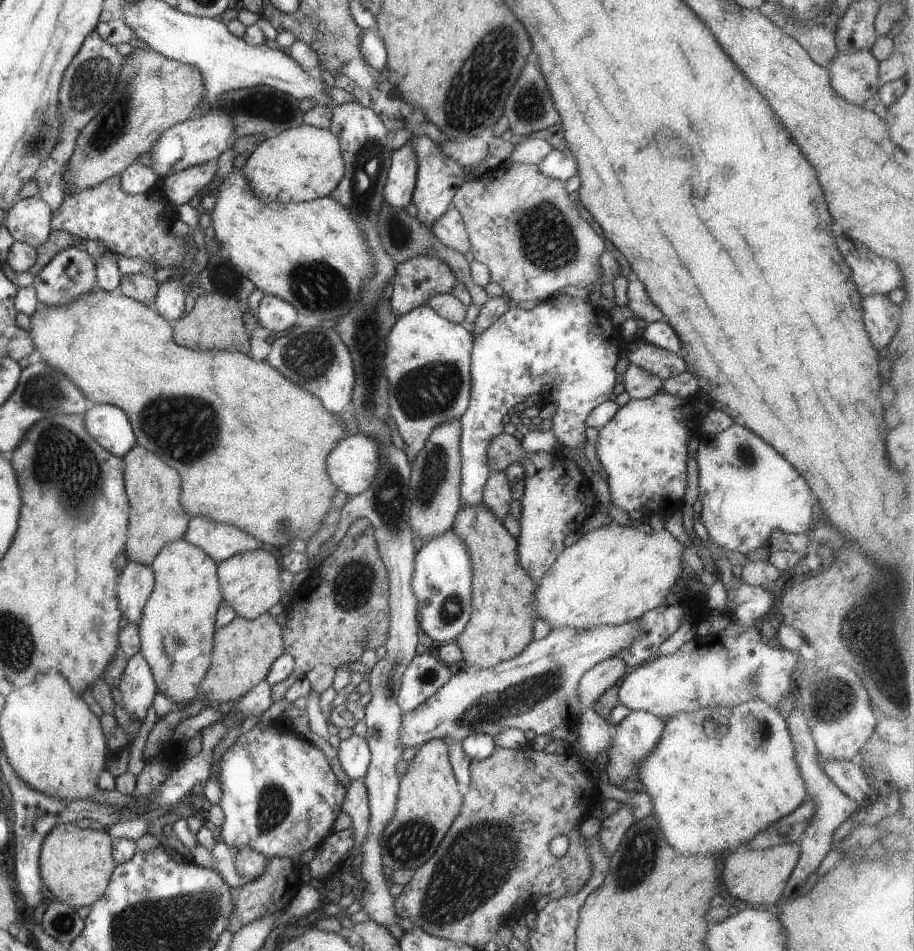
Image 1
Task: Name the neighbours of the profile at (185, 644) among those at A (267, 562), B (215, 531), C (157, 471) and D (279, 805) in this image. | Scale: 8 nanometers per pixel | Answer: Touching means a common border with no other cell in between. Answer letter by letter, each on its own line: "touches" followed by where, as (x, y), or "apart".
A: touches (218, 581)
B: touches (200, 549)
C: touches (162, 547)
D: apart

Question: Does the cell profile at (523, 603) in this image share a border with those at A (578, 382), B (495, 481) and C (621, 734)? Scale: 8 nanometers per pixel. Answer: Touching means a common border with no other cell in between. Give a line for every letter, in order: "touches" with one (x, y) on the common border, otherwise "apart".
A: touches (470, 505)
B: touches (491, 512)
C: apart

